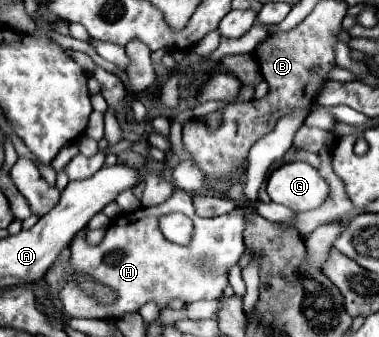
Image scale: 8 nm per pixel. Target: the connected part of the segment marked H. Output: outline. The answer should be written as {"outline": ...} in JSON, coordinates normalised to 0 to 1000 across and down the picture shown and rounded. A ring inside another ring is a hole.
{"outline":[[[464,564],[449,593],[433,605],[417,605],[406,617],[369,617],[338,635],[317,635],[290,677],[280,682],[280,700],[264,724],[232,724],[227,718],[227,677],[195,700],[185,718],[190,736],[190,795],[206,813],[232,813],[290,855],[311,866],[311,890],[290,914],[269,914],[264,902],[248,902],[211,855],[174,849],[158,866],[158,890],[169,908],[174,938],[185,944],[259,944],[259,950],[311,950],[327,932],[364,926],[385,896],[412,896],[412,908],[443,914],[443,902],[459,884],[475,884],[485,902],[517,896],[517,890],[575,890],[602,849],[602,801],[628,783],[633,760],[644,754],[644,653],[649,653],[649,611],[612,623],[607,635],[586,635],[570,647],[528,647],[512,629],[507,582],[485,564]],[[449,629],[480,629],[507,659],[517,688],[507,694],[507,712],[496,730],[470,730],[459,718],[443,718],[422,677],[417,647],[427,635]]]}

